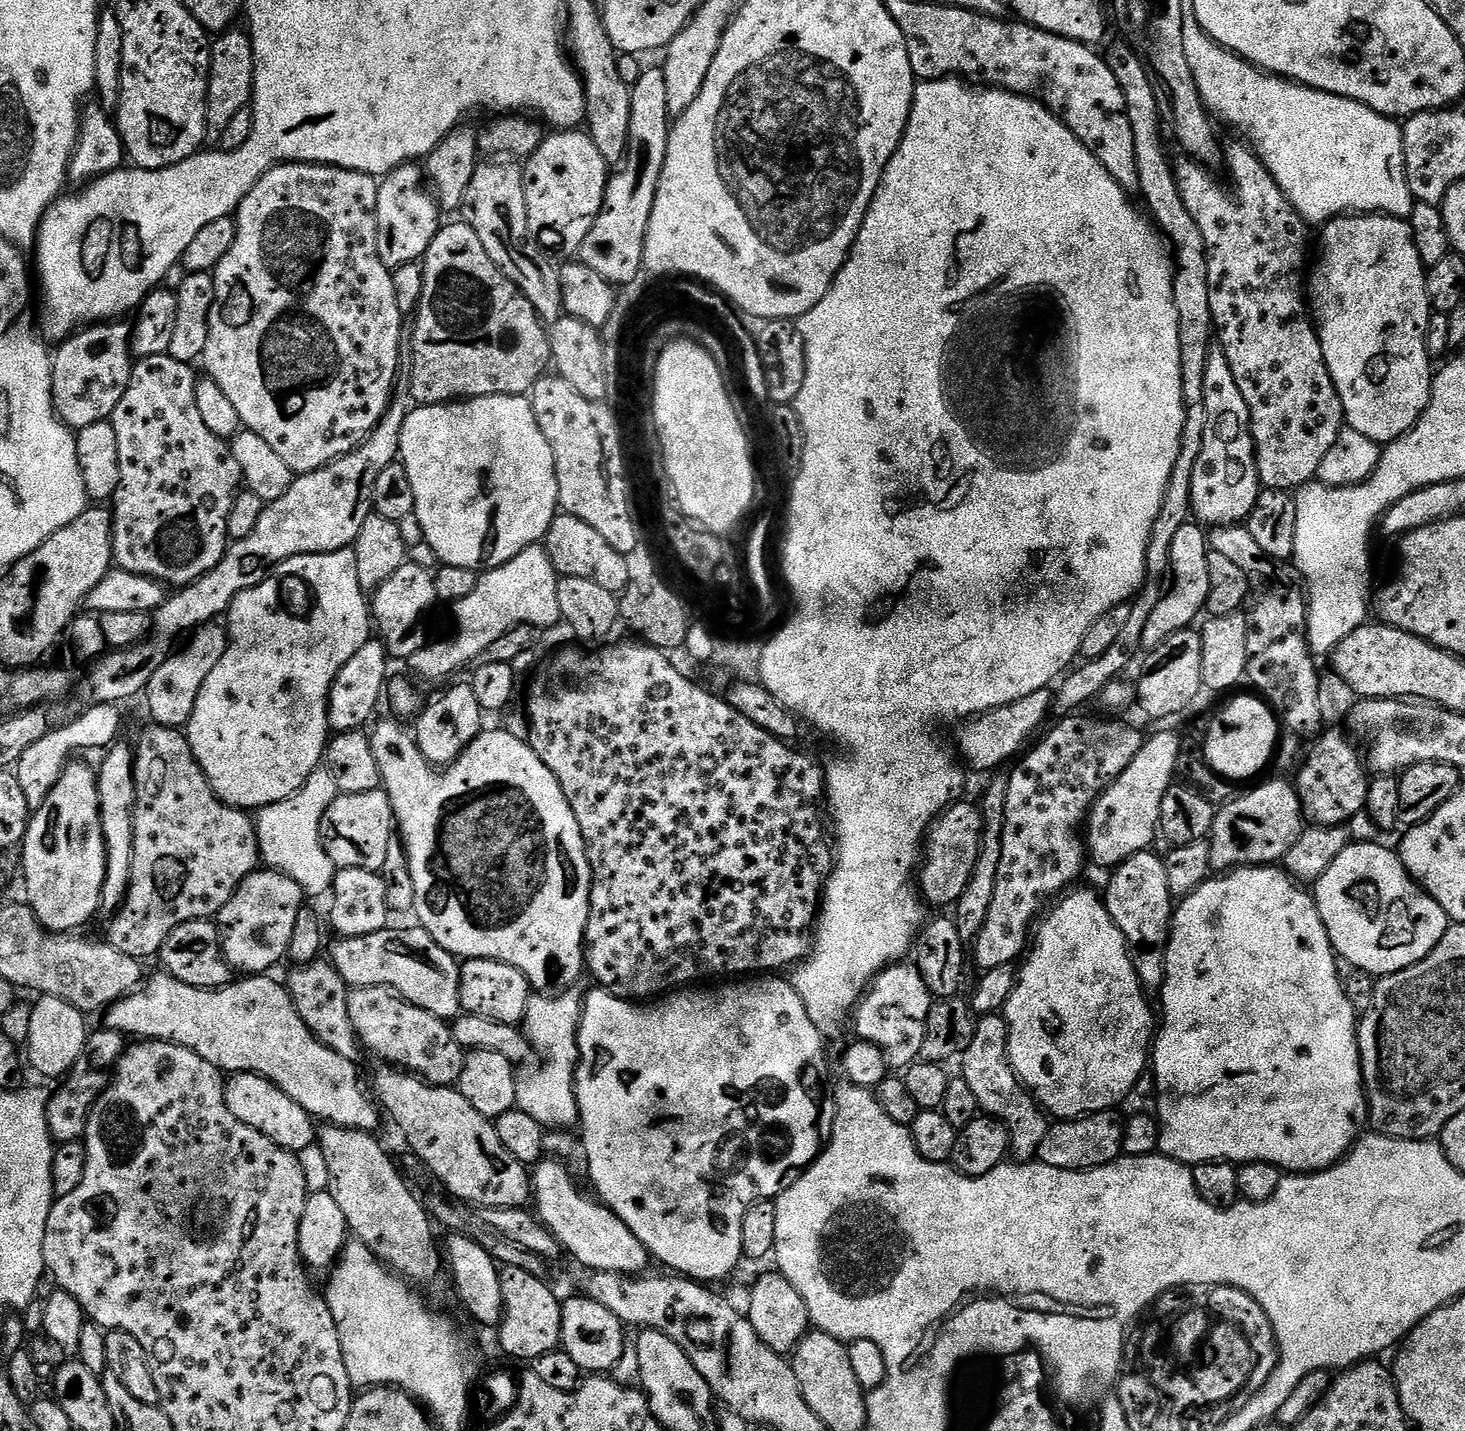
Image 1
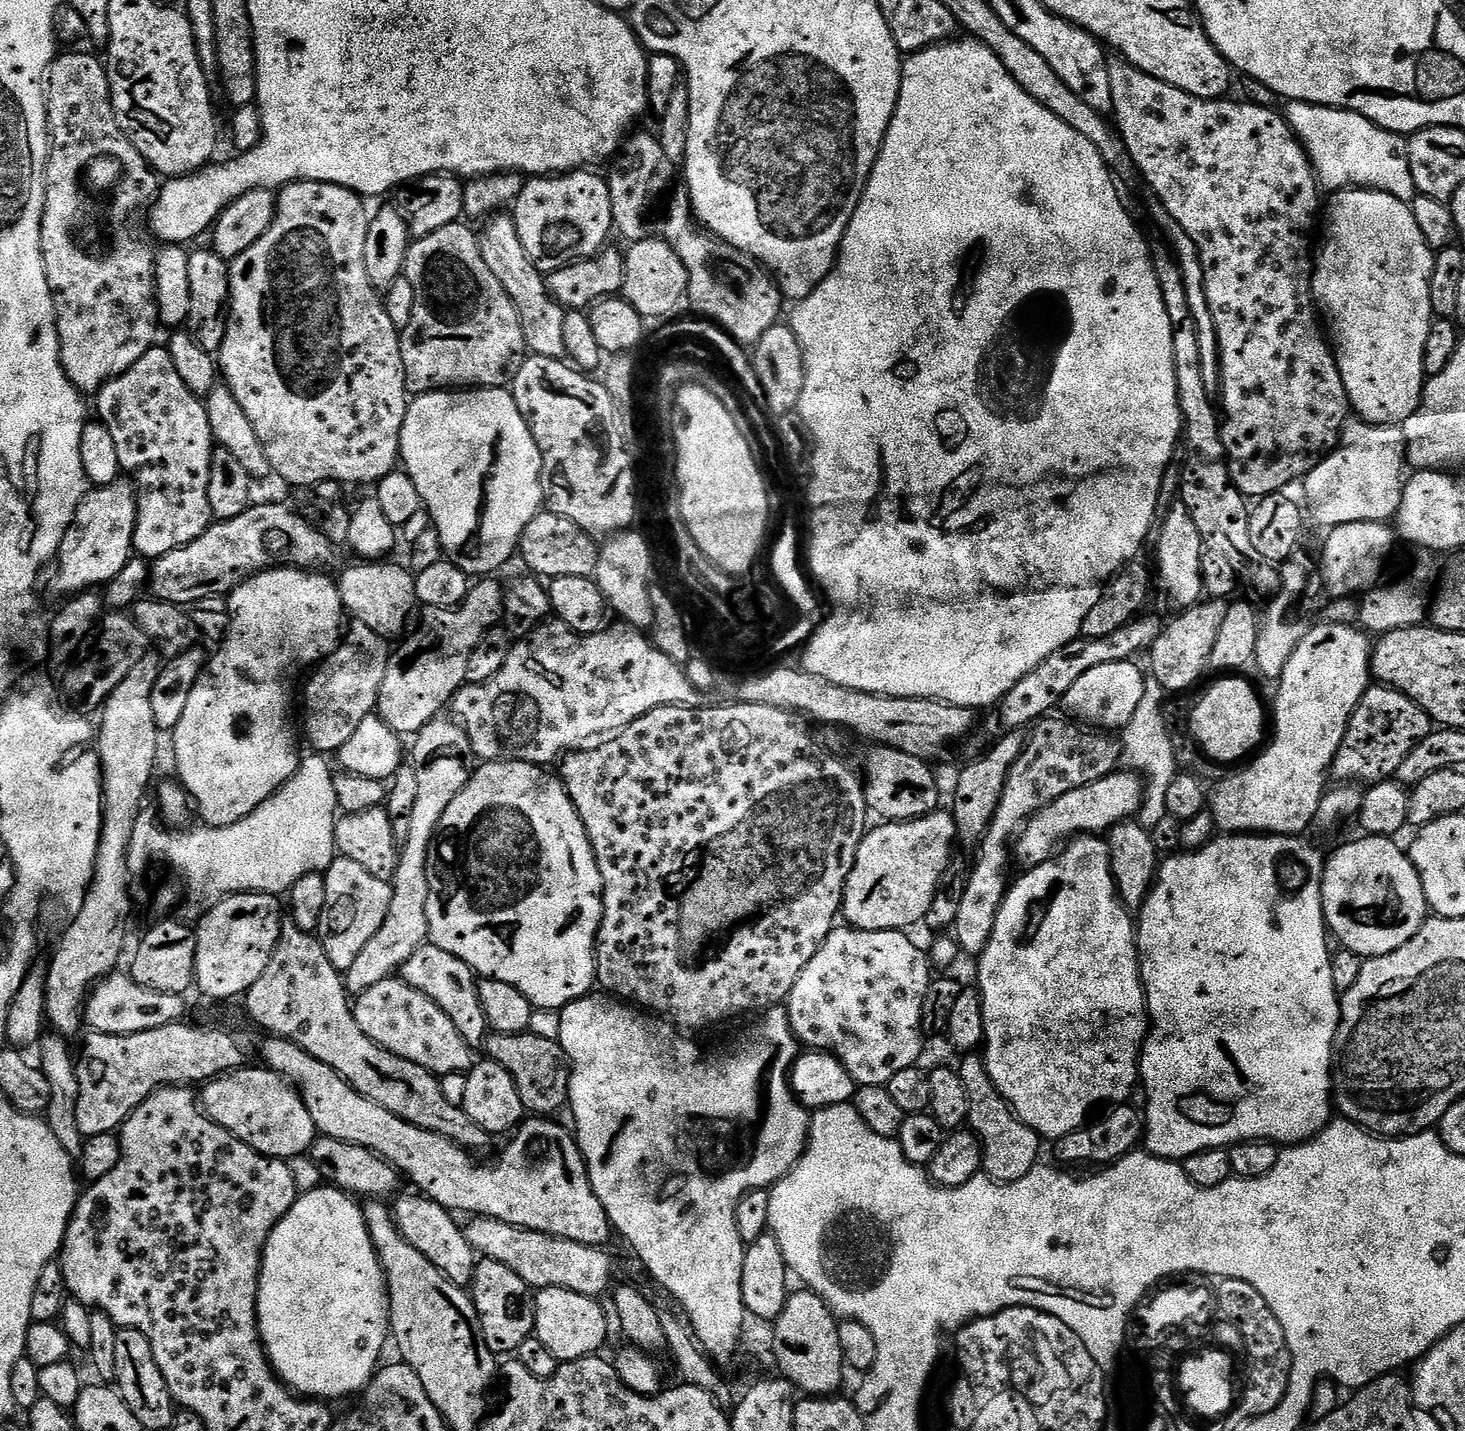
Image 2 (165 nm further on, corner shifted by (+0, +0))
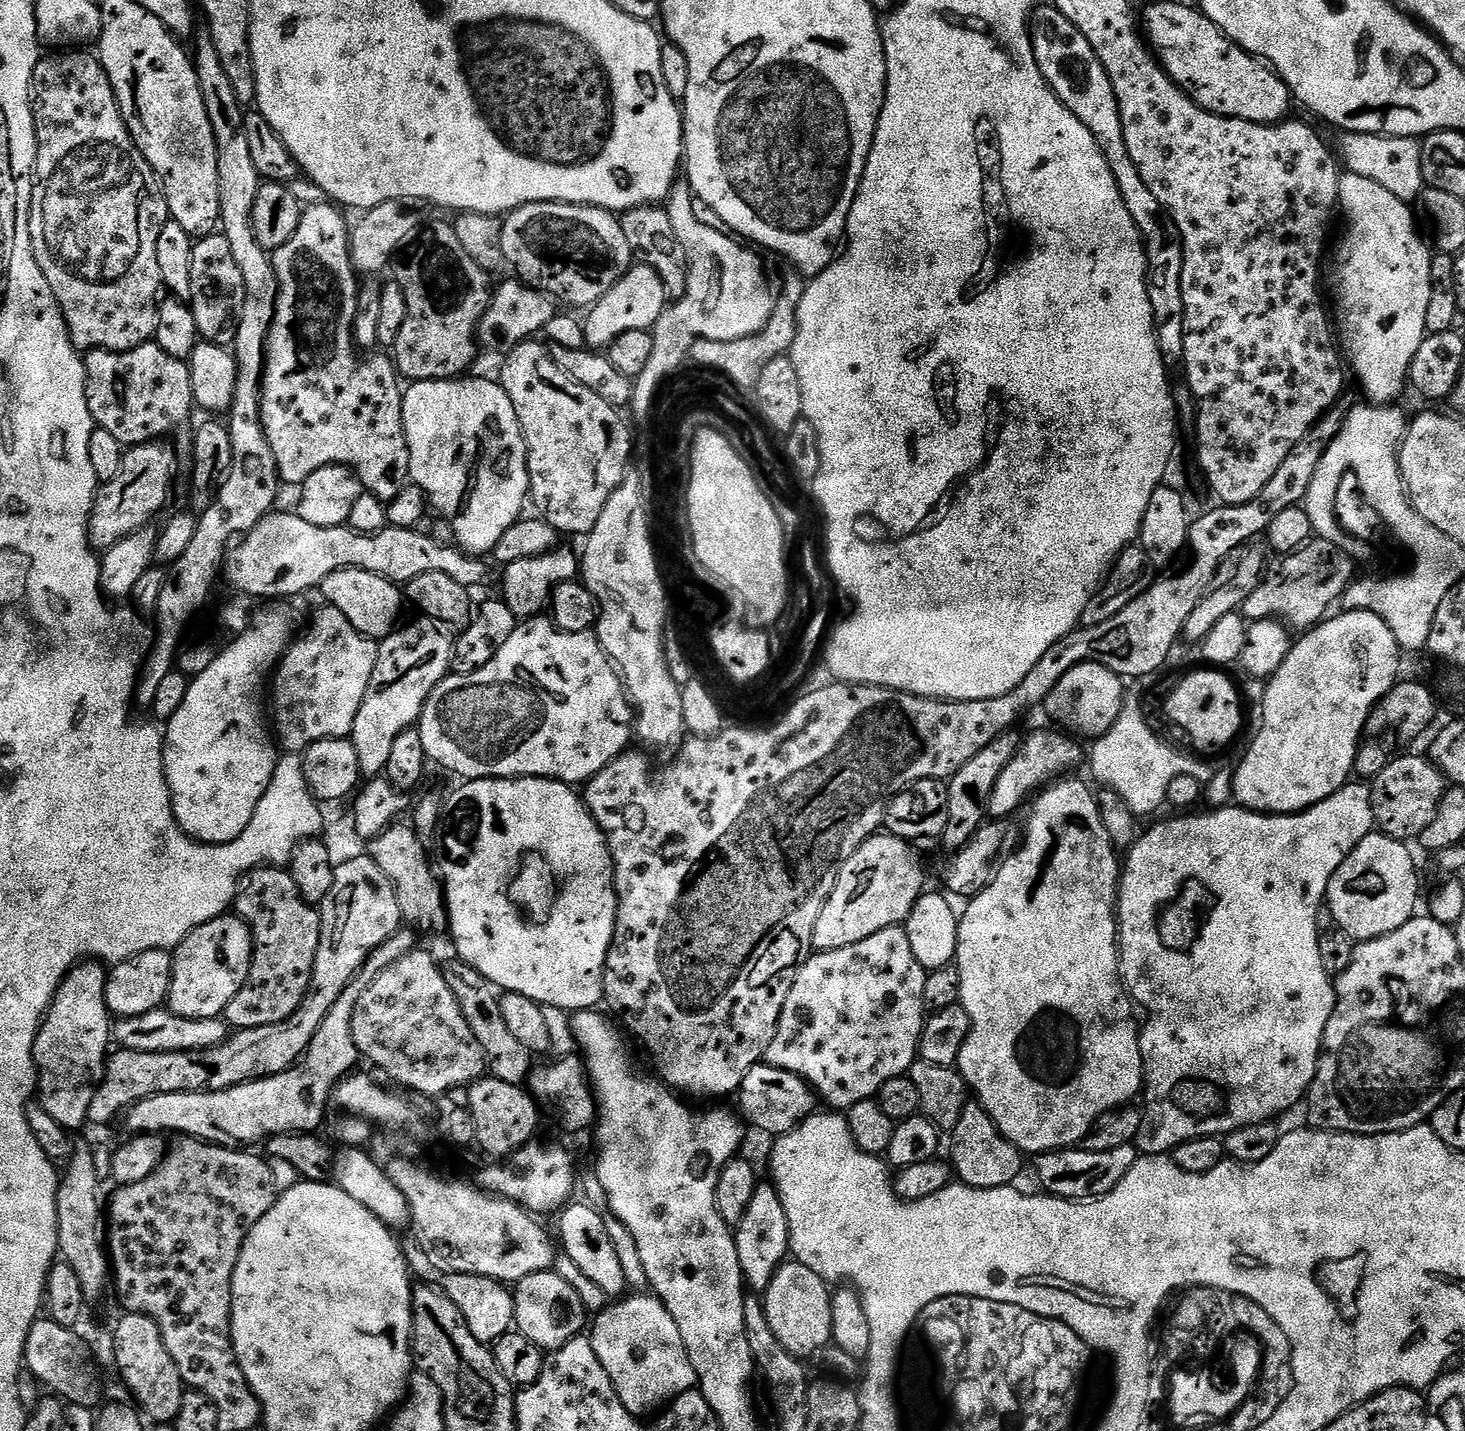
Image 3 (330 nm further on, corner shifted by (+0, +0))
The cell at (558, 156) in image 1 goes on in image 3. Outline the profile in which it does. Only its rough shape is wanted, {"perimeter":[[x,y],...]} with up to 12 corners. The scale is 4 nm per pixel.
{"perimeter":[[534,202],[507,213],[504,264],[597,304],[634,257],[621,217]]}

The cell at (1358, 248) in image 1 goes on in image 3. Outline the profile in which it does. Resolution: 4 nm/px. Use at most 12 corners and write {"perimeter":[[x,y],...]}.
{"perimeter":[[1338,182],[1334,324],[1373,404],[1426,335],[1433,249],[1405,201]]}

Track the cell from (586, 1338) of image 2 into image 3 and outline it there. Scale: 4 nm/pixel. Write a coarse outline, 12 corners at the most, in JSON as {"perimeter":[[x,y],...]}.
{"perimeter":[[556,1270],[515,1285],[515,1327],[545,1350],[586,1328],[574,1286]]}

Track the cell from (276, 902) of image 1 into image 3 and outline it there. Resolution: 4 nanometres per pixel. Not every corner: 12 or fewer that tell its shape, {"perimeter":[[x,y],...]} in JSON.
{"perimeter":[[235,914],[198,926],[172,952],[167,1009],[223,1017],[252,965]]}

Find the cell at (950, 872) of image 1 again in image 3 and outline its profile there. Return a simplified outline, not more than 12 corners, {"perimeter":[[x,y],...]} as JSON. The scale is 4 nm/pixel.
{"perimeter":[[901,836],[868,837],[814,922],[816,952],[907,921],[926,888]]}

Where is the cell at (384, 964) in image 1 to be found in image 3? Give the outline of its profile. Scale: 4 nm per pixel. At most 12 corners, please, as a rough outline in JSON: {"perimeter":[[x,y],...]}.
{"perimeter":[[465,960],[443,965],[487,1071],[523,1085],[534,1053],[507,1029],[497,989]]}

